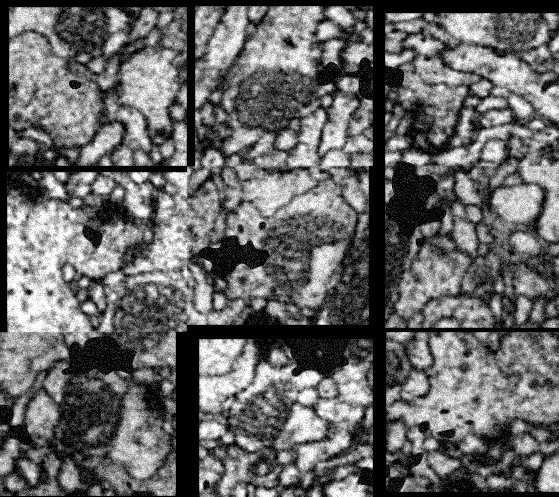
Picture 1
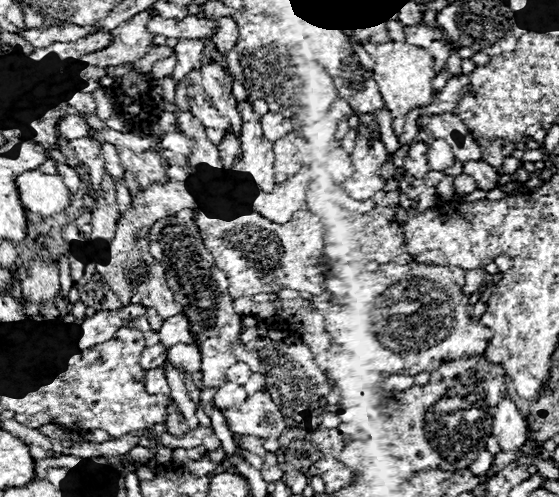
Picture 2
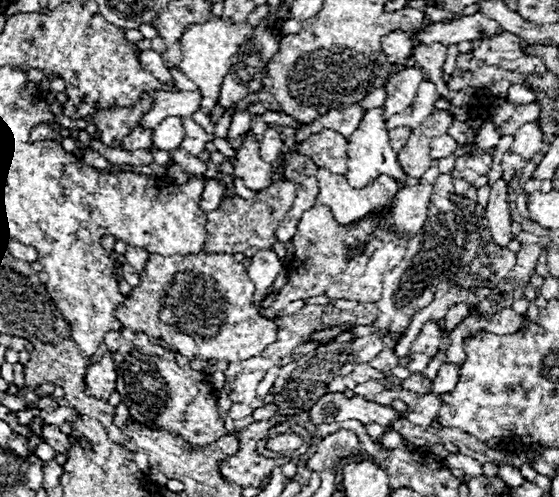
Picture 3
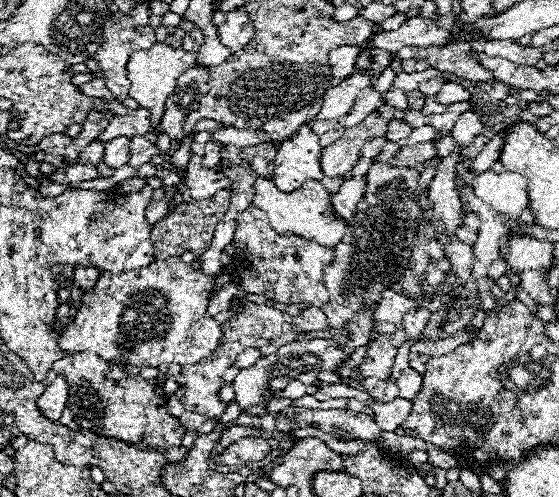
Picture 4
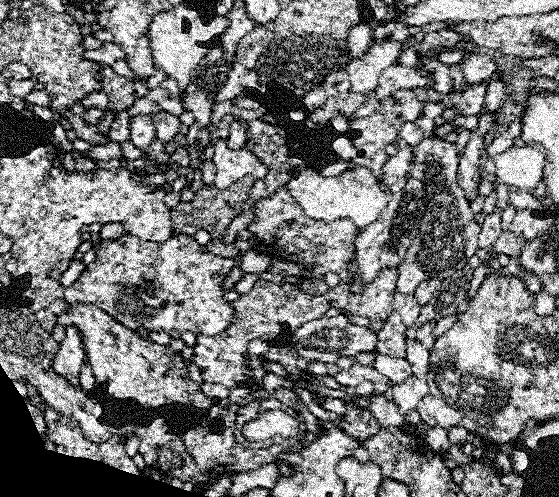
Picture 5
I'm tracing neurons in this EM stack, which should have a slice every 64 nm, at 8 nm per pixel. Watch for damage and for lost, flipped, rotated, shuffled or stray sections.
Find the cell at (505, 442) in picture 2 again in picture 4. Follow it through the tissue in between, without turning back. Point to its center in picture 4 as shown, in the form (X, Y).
(52, 402)

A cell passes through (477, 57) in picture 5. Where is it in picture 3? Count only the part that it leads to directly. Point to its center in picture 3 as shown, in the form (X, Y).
(521, 94)

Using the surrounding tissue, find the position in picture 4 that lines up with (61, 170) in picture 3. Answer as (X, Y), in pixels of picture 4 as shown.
(13, 191)

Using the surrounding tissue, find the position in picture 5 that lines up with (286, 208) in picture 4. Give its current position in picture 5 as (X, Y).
(322, 190)

